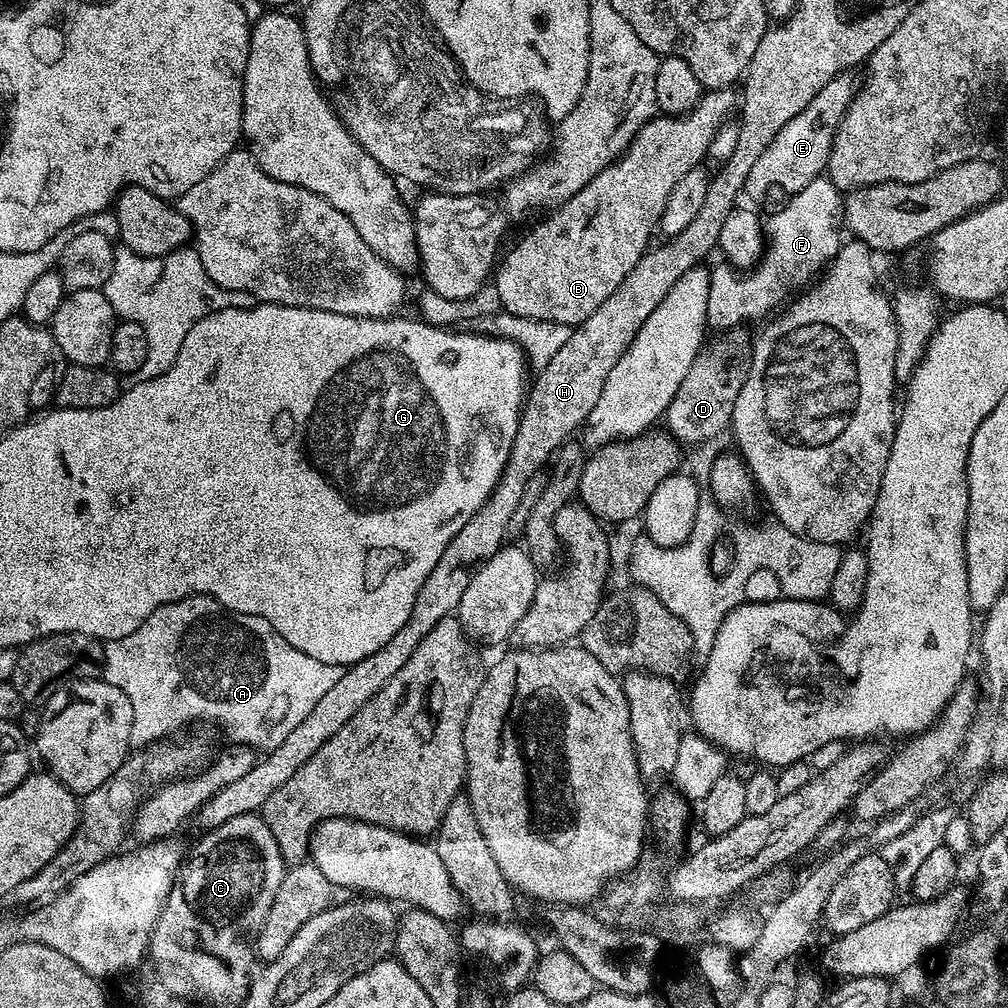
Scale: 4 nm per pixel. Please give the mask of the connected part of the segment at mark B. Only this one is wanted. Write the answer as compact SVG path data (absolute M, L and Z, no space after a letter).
M732 88L708 90L701 95L699 104L688 115L665 116L660 114L649 120L647 124L644 124L639 134L632 139L632 144L619 160L603 168L590 182L586 182L586 186L582 186L582 190L578 190L578 194L571 196L565 204L561 204L559 208L549 211L545 215L548 217L541 224L536 224L529 230L528 237L525 240L518 241L508 253L505 251L494 274L494 283L498 290L501 309L509 317L517 320L550 320L556 326L575 326L590 318L594 314L594 310L598 310L598 306L602 306L602 302L606 302L606 298L610 298L610 294L614 294L614 290L618 290L618 286L622 286L622 278L626 278L626 274L630 274L630 270L634 270L634 266L638 266L638 258L642 258L644 253L648 251L650 247L648 239L651 238L652 232L654 236L654 233L657 231L662 218L662 210L666 210L666 202L668 201L670 190L674 190L674 186L687 172L701 167L705 163L704 160L708 156L708 147L714 142L714 134L720 128L725 127L727 120L724 119L731 112L733 115L737 111L738 96L737 93L736 96L734 93L735 91Z

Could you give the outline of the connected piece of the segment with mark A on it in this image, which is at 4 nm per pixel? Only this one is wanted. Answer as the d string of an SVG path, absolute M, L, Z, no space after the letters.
M188 596L173 604L163 604L134 634L107 641L102 648L103 656L103 680L118 686L130 698L130 710L134 712L130 730L133 745L154 744L179 733L179 728L195 720L209 720L228 731L233 745L264 754L280 745L282 738L310 714L312 707L342 678L345 669L343 664L318 662L318 658L302 654L264 616L231 612L210 596Z

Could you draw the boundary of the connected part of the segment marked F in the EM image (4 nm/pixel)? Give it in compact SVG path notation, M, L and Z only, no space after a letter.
M821 178L810 182L810 186L789 200L792 201L785 208L766 220L766 247L755 268L743 274L731 266L711 269L707 323L713 329L731 330L747 325L747 320L763 321L771 317L791 292L799 293L812 280L811 276L827 269L838 254L844 214L841 189L835 188L831 180Z

